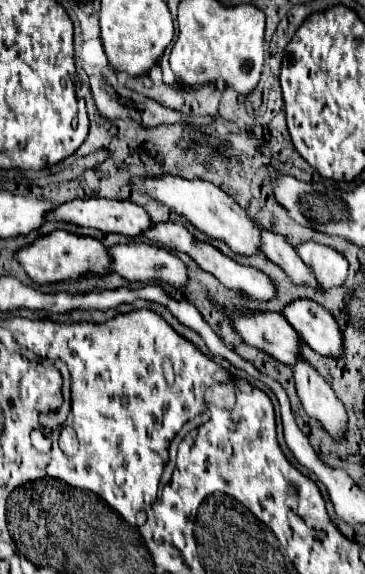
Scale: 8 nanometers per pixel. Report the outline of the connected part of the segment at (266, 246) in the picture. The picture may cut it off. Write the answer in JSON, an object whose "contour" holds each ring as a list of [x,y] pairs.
{"contour":[[[258,225],[258,229],[260,229],[260,251],[270,261],[280,265],[294,283],[306,283],[306,285],[320,287],[320,285],[316,285],[314,275],[308,271],[308,267],[296,255],[296,249],[282,235],[278,235],[274,231],[268,231],[260,225]]]}

